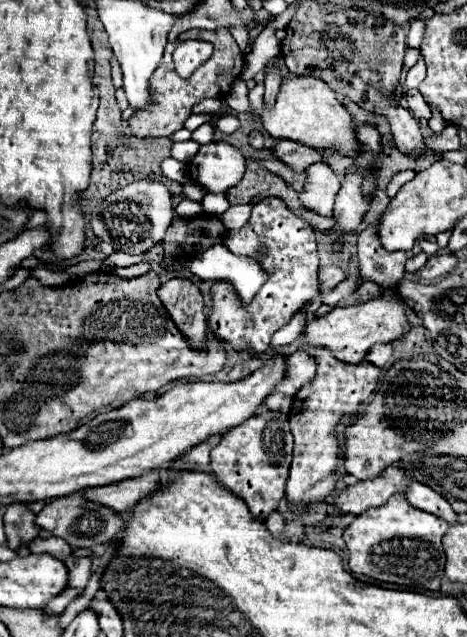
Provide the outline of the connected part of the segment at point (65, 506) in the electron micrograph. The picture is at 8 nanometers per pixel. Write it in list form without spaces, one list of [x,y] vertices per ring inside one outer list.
[[[81,491],[63,499],[55,499],[49,505],[45,505],[37,515],[35,515],[35,525],[39,529],[47,529],[51,531],[55,537],[67,541],[71,545],[71,549],[79,549],[79,547],[95,547],[101,543],[109,543],[111,539],[117,539],[125,527],[123,519],[117,517],[115,511],[99,505],[99,503],[91,503],[87,499],[83,499]]]

